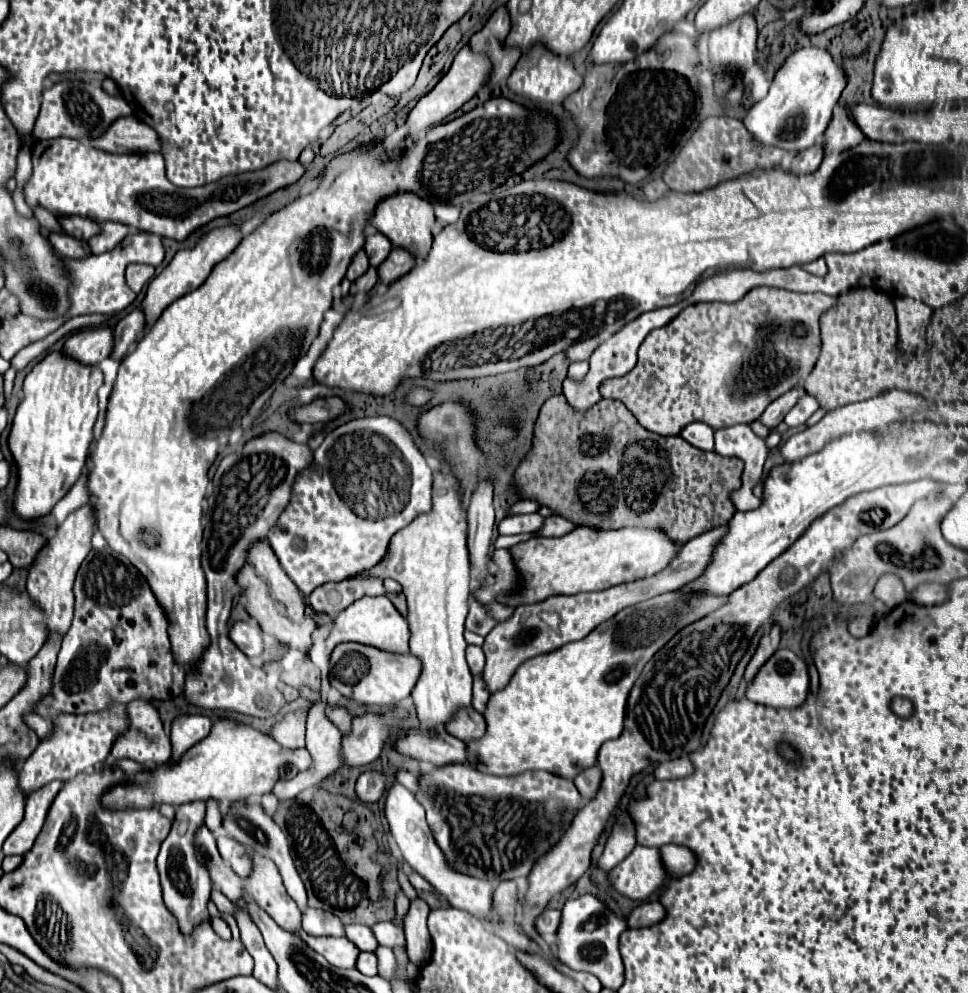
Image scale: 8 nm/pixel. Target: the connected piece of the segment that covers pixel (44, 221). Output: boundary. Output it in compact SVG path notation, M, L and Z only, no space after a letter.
M35 209L33 211L35 213L35 217L39 219L39 223L41 223L41 227L45 227L45 229L49 229L51 233L65 233L63 231L63 227L59 225L59 221L57 221L57 217L55 215L51 215L49 211L45 211L45 209Z

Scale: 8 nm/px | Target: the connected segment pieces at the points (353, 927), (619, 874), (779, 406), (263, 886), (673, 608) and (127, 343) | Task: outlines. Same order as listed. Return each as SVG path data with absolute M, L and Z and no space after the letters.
M357 923L345 925L345 937L355 947L359 947L359 951L375 951L375 945L377 945L375 937L371 935L371 929L365 925L357 925Z
M637 845L611 873L611 887L635 901L647 899L663 883L669 881L669 875L661 863L659 849Z
M793 389L793 391L785 393L785 395L781 395L779 399L775 399L775 403L771 403L771 407L767 407L767 411L763 413L763 417L759 417L757 421L763 423L763 425L769 427L769 429L775 429L775 427L783 421L785 413L797 403L797 399L799 399L803 393L805 393L803 389L801 389L801 391Z
M253 855L253 861L255 861L253 873L245 883L247 891L255 895L259 907L263 907L281 929L299 935L301 911L297 903L287 895L275 863L259 855Z
M663 593L619 611L607 623L595 627L581 641L567 643L551 653L527 659L525 663L521 663L521 667L517 667L511 681L501 691L495 691L489 697L487 709L483 711L487 723L485 735L479 741L465 741L467 753L475 757L475 765L481 765L481 771L491 775L515 775L523 771L543 769L573 779L585 767L595 765L595 755L607 739L619 737L623 729L627 695L651 655L655 655L655 651L659 651L659 647L663 647L663 643L667 643L667 639L671 639L671 635L675 635L679 627L701 619L701 615L711 613L725 601L727 597Z
M141 309L131 311L129 315L125 315L123 319L119 319L119 323L115 325L113 331L113 351L111 357L121 361L127 353L127 349L137 343L139 335L145 331L145 317Z

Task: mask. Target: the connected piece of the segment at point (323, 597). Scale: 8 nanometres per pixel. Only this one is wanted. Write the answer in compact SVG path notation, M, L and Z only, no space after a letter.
M353 577L353 579L339 581L339 583L325 583L325 585L317 587L311 593L311 605L317 613L335 615L363 595L381 595L381 593L385 593L385 589L383 589L383 581L379 577L375 577L375 579L373 577L369 577L369 579Z

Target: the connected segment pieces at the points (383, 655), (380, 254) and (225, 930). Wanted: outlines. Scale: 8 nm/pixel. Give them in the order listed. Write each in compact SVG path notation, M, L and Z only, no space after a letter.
M341 643L331 653L331 687L335 687L343 697L353 699L363 705L381 705L381 707L393 707L401 699L407 699L411 695L411 689L415 687L421 671L419 659L397 653L387 653L369 645L361 643Z
M375 233L375 235L369 235L367 237L363 249L365 249L367 257L369 257L369 265L371 267L379 267L387 259L387 255L391 253L393 245L391 245L391 241L385 235Z
M215 917L215 919L211 919L211 925L213 925L213 929L215 929L215 933L217 933L219 937L223 937L223 939L231 939L231 929L229 929L229 925L227 925L225 919Z

